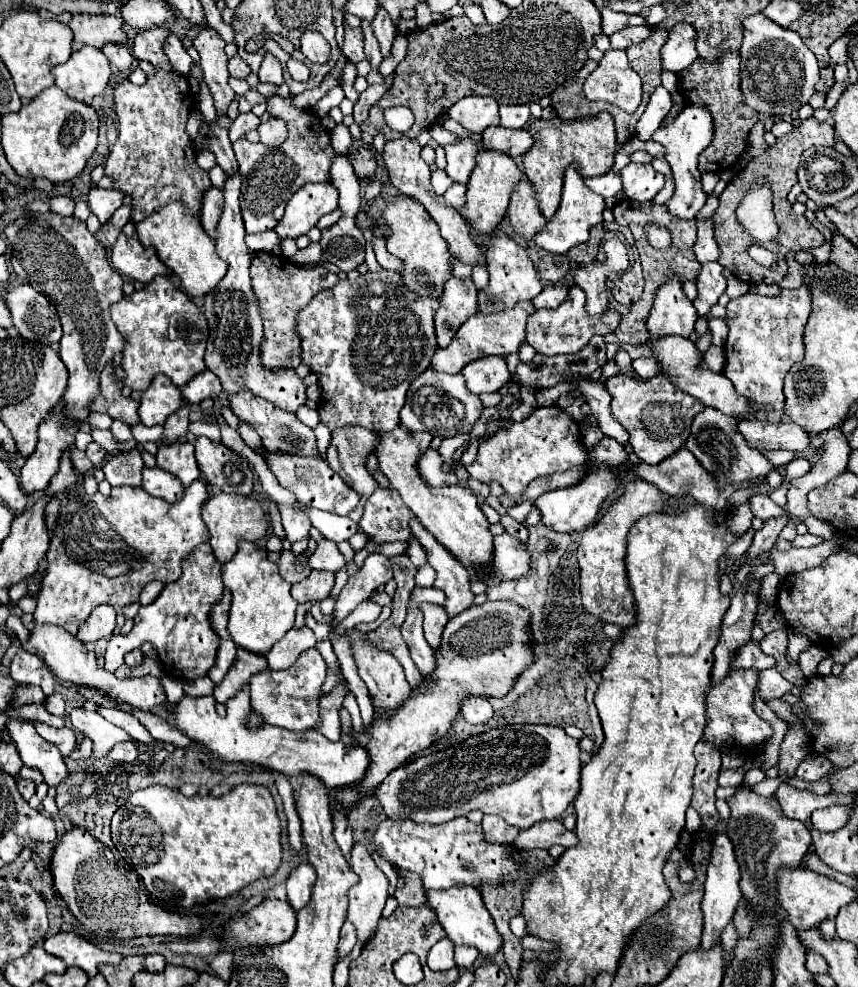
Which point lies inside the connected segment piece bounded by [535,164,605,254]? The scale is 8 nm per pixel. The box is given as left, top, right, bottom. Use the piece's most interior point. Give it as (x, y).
(581, 209)

